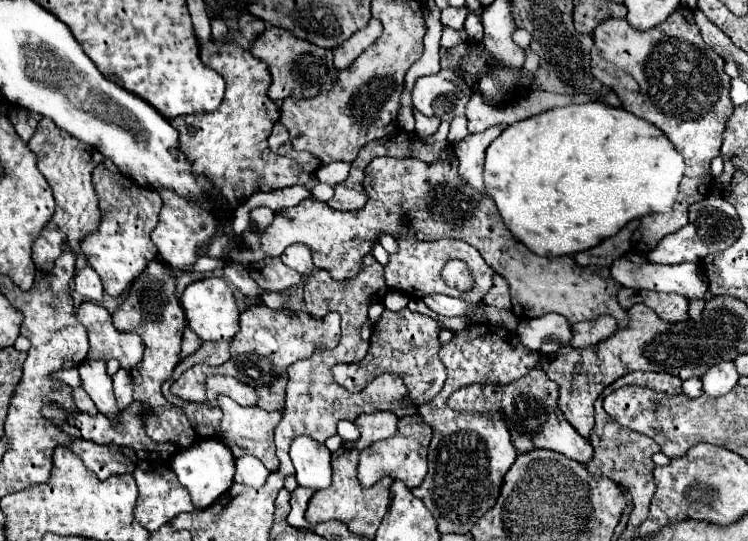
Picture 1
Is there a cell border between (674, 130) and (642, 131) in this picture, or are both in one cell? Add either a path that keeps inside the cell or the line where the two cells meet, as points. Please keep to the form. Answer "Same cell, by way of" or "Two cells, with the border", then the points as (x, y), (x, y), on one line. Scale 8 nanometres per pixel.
Two cells, with the border (621, 107), (661, 129), (664, 135), (670, 139), (676, 146), (676, 149), (682, 154), (683, 162), (685, 162), (685, 173), (679, 185)

